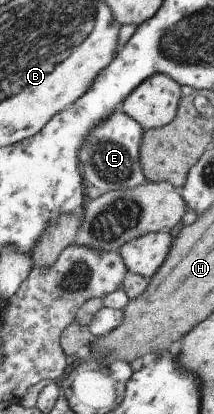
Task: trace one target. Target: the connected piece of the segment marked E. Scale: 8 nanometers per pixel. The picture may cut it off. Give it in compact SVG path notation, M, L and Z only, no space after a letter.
M120 108L103 124L93 129L87 143L81 149L82 174L87 184L102 193L116 189L131 189L147 182L141 165L141 148L145 130Z

